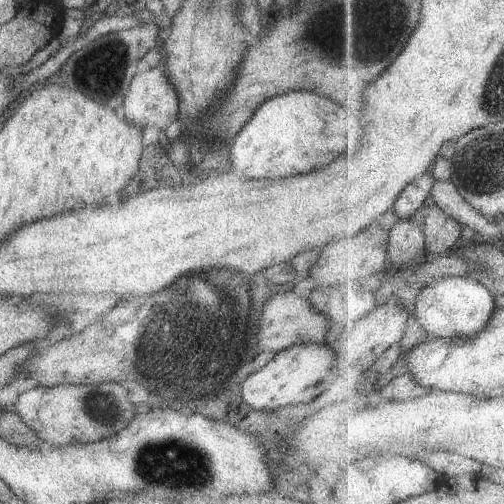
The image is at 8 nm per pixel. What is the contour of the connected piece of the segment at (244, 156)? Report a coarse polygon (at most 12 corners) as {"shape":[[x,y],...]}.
{"shape":[[309,91],[262,102],[232,139],[247,178],[355,154],[359,112]]}

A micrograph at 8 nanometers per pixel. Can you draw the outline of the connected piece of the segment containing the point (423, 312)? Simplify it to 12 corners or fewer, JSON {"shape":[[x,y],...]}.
{"shape":[[479,279],[428,281],[416,314],[433,337],[480,333],[496,297]]}

